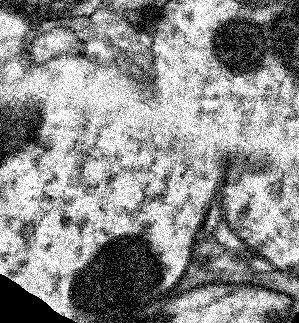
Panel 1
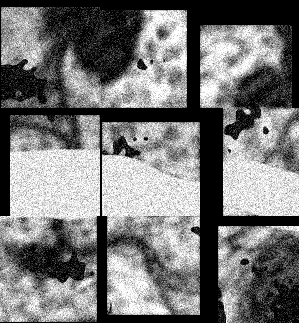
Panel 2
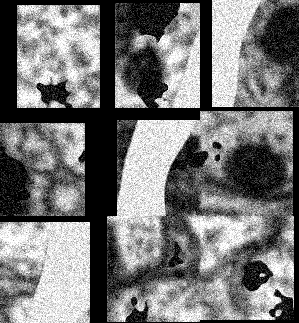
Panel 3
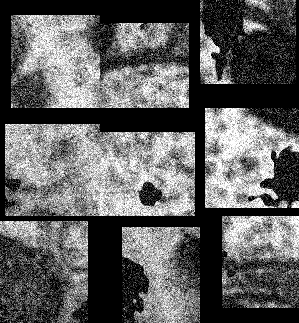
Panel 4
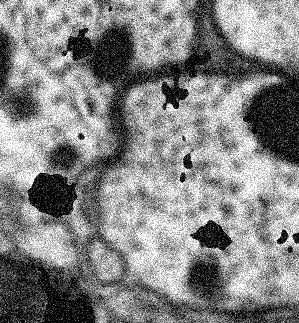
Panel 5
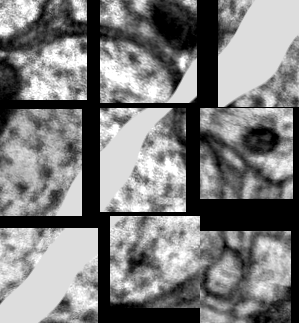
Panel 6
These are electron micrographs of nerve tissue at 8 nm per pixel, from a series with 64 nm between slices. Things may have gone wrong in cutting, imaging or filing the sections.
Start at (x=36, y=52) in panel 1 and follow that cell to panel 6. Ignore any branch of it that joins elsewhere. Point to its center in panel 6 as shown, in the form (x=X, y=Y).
(x=226, y=270)

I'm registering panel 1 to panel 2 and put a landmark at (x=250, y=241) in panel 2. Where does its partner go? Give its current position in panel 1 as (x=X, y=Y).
(x=68, y=39)

